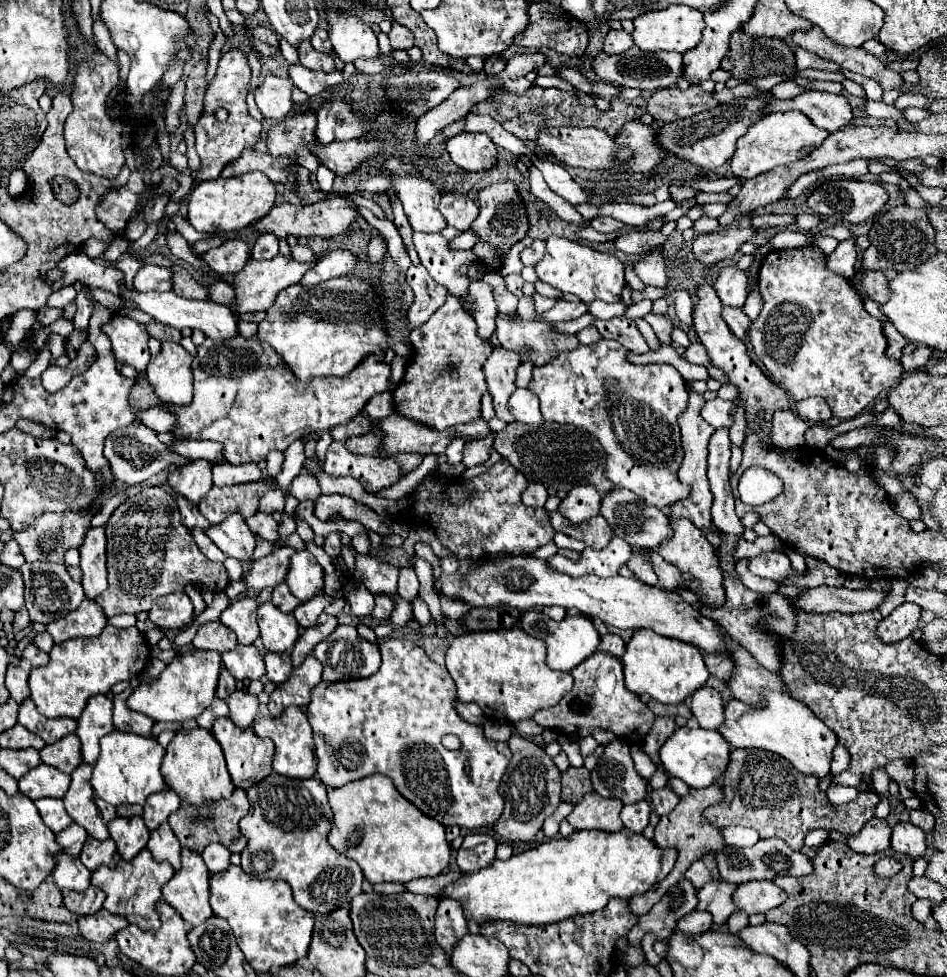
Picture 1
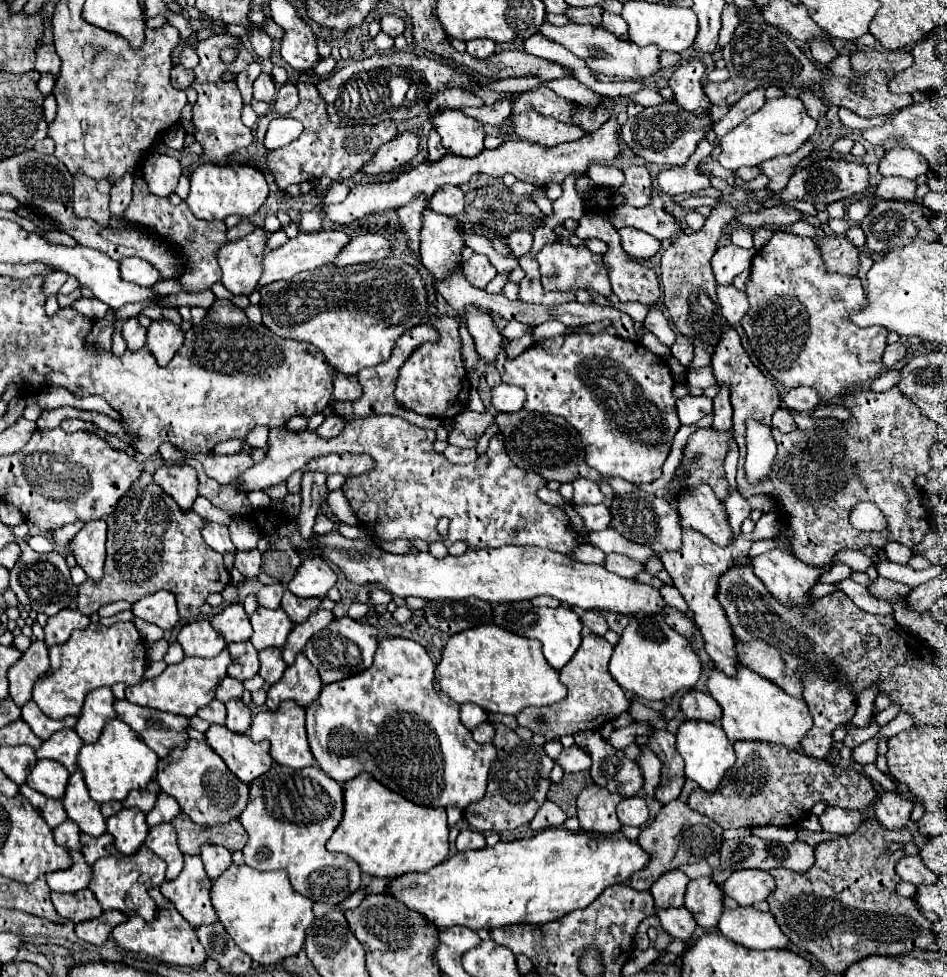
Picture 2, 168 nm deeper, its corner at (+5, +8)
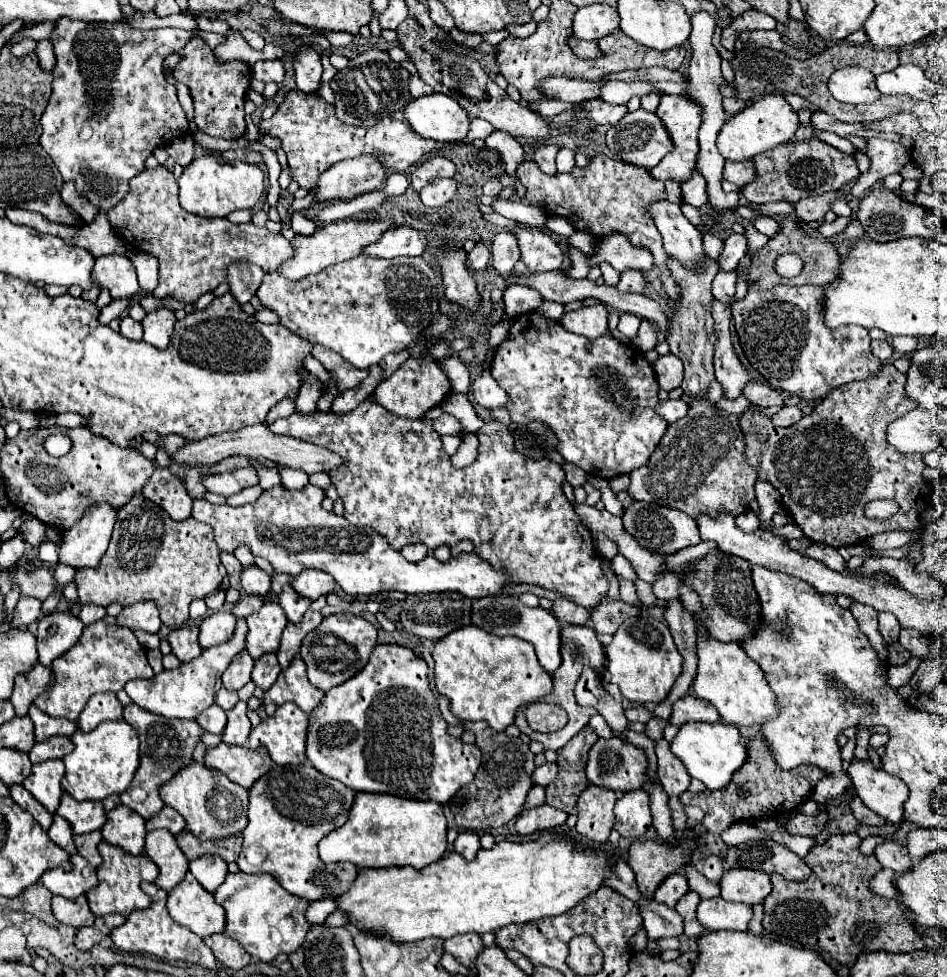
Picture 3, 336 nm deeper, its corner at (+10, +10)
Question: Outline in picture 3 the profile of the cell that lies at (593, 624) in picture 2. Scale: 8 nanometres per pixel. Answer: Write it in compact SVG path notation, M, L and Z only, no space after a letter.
M555 600L555 606L551 608L551 612L559 618L561 624L587 624L591 620L591 612L567 600Z

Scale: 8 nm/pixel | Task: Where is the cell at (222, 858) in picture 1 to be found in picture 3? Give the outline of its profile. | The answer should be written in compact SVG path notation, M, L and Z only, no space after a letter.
M203 854L203 858L189 862L189 872L205 890L215 892L227 876L227 864L223 862L223 858L215 858L215 854Z

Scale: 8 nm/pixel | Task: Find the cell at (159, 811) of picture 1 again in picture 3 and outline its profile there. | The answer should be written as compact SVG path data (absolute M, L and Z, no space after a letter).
M163 806L163 810L155 818L147 820L147 830L157 830L157 828L165 828L171 834L177 834L185 828L185 822L177 810L173 810L171 806Z

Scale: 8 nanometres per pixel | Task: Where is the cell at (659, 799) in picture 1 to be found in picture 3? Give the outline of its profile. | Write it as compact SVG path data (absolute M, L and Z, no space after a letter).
M661 738L655 744L655 752L657 752L657 760L659 760L657 776L663 784L663 790L669 796L681 796L689 788L689 780L691 780L683 762L671 752L671 746L665 738Z

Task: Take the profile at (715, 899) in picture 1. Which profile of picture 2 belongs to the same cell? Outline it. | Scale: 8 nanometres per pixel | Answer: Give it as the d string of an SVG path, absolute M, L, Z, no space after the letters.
M696 878L688 882L684 908L692 912L694 920L702 928L714 928L722 912L722 888L710 878Z

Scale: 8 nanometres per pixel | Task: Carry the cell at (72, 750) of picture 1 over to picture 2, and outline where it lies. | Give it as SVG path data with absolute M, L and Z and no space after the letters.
M60 730L52 734L42 746L36 750L36 758L50 758L68 768L70 774L76 772L76 758L80 748L84 746L82 738L74 730Z

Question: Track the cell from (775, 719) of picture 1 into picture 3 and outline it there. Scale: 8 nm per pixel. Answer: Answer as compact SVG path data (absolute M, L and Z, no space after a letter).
M697 634L697 656L699 656L699 664L697 664L697 676L693 682L693 690L699 698L711 702L717 712L721 714L721 722L725 724L733 724L737 728L741 726L761 726L761 722L767 722L771 718L779 716L779 706L777 706L777 698L773 694L773 690L767 686L767 680L763 676L763 670L757 662L753 662L745 650L737 644L737 642L719 642L715 638L701 638Z

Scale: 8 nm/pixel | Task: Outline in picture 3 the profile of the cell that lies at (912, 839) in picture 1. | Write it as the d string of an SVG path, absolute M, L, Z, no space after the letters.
M853 760L847 772L853 780L855 794L869 810L891 824L899 824L903 820L903 804L909 792L903 780L887 774L885 770L877 770L871 760Z

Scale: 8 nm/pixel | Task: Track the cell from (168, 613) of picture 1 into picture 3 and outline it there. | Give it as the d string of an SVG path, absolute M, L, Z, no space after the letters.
M141 600L135 604L129 604L123 608L123 612L117 616L119 626L127 626L131 630L141 628L147 632L157 632L161 628L161 618L159 618L159 608L151 600Z

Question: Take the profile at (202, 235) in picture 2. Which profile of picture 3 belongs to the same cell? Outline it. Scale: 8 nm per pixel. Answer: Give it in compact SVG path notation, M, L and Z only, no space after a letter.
M163 166L157 170L143 170L131 178L127 196L113 206L107 216L113 230L159 260L159 286L153 290L155 298L171 296L185 304L193 304L201 294L225 282L225 268L231 262L247 260L261 266L265 272L275 272L279 264L293 254L289 240L281 234L255 224L231 224L227 218L201 218L185 212L177 202L177 182Z

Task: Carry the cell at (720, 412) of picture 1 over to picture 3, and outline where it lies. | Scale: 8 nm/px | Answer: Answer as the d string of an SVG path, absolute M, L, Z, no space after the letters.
M665 400L665 402L659 402L655 410L659 416L663 416L671 424L671 422L687 416L689 404L685 400Z

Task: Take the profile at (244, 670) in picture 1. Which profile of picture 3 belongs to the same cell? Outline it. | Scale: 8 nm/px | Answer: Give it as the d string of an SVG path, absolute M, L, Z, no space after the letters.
M241 650L229 664L229 668L223 672L223 688L227 690L239 690L251 680L255 660L249 656L247 650Z

